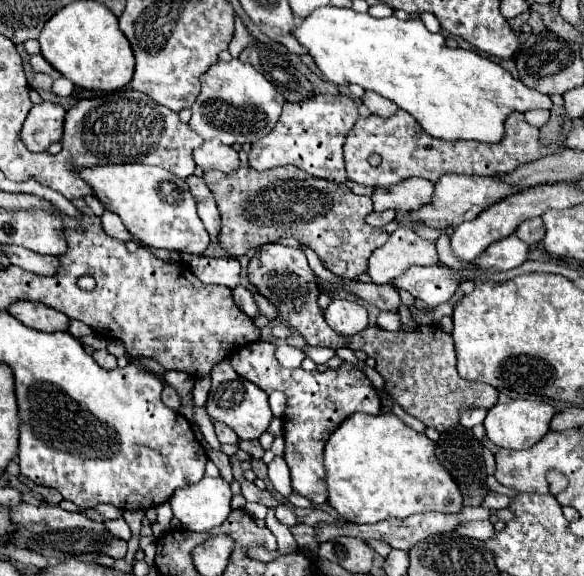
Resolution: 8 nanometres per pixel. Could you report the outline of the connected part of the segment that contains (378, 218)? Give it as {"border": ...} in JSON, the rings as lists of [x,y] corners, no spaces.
{"border":[[[395,210],[373,212],[373,214],[367,218],[367,222],[369,222],[371,226],[385,226],[385,224],[389,224],[389,222],[391,222],[395,216],[397,216],[397,212],[395,212]]]}

